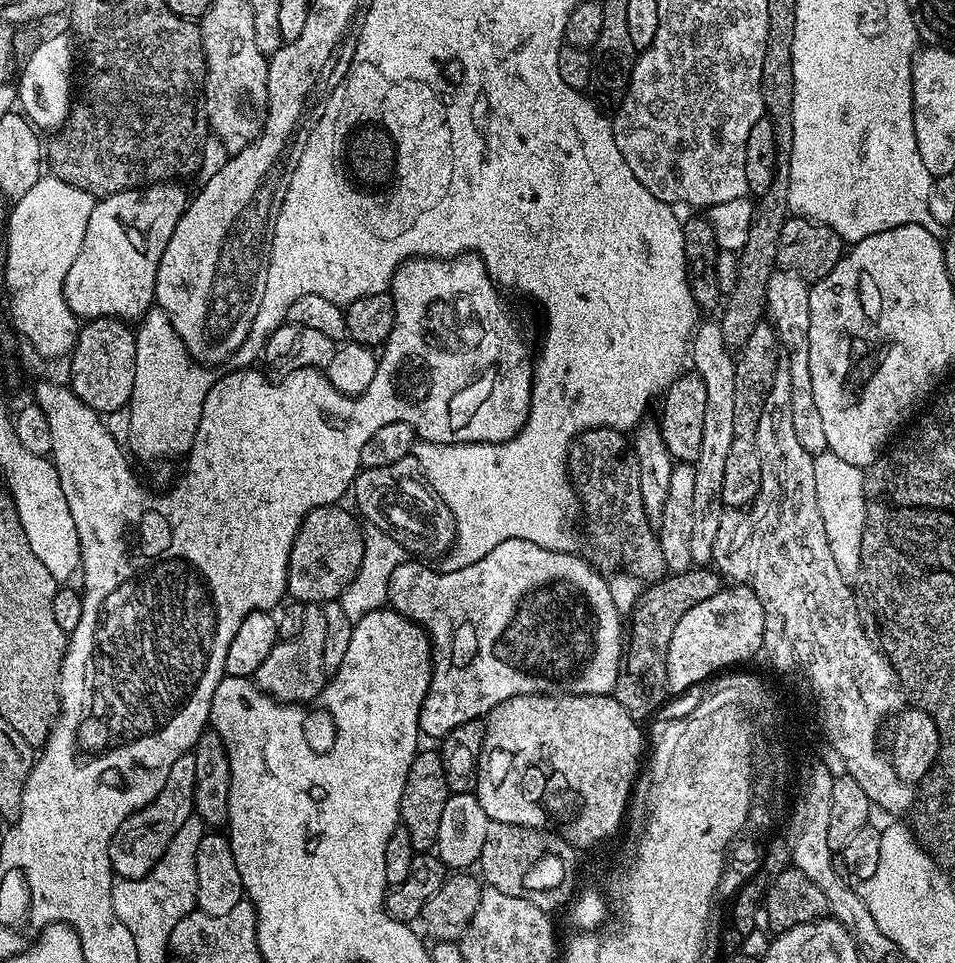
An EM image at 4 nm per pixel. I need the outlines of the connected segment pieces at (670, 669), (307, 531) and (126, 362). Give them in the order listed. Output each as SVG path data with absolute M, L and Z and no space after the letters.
M747 586L721 587L720 592L706 598L706 602L698 602L698 606L686 610L686 614L682 614L682 622L674 626L670 654L666 654L668 691L676 694L695 684L703 685L709 678L731 669L731 664L750 659L763 647L764 611L762 602L758 602L758 594Z
M327 504L305 514L292 543L288 562L287 595L293 601L323 606L330 600L339 600L346 586L350 586L354 574L358 574L364 553L364 532L360 528L361 521L340 507L344 506Z
M99 316L97 320L87 321L71 350L71 360L66 380L74 395L82 398L86 406L101 414L127 409L134 390L136 365L136 334L131 323L114 316Z

